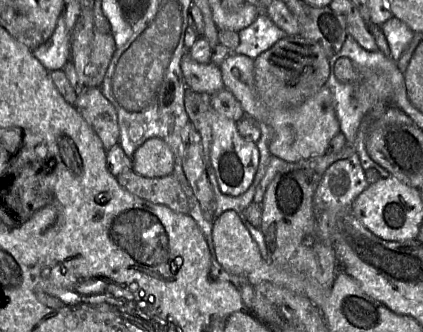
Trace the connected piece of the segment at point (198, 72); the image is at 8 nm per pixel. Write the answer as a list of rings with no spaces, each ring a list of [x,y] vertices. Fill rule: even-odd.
[[[187,48],[180,66],[186,86],[191,90],[209,96],[224,88],[219,66],[211,62],[196,62],[189,55]]]

